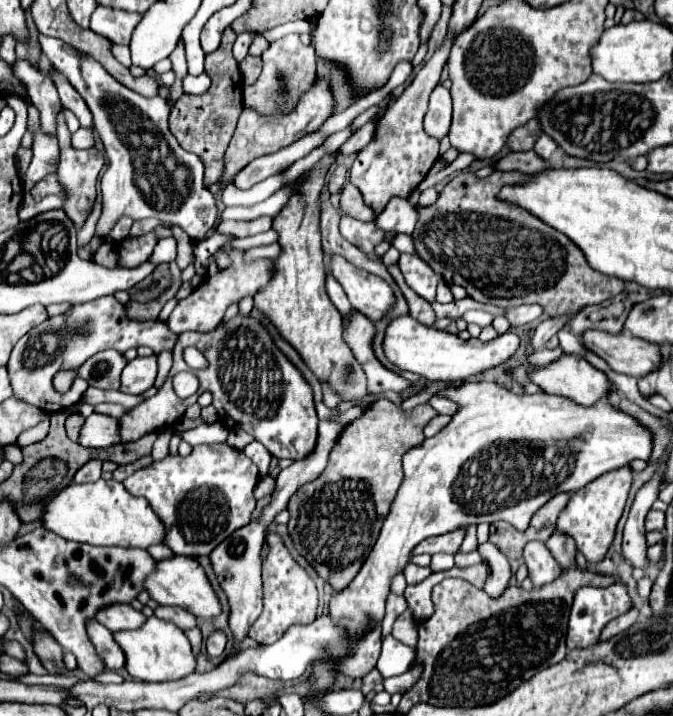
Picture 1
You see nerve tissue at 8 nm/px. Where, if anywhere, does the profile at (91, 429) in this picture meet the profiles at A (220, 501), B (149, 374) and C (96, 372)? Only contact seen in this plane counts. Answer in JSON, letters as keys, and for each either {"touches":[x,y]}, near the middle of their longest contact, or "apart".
{"A":"apart","B":"apart","C":"apart"}

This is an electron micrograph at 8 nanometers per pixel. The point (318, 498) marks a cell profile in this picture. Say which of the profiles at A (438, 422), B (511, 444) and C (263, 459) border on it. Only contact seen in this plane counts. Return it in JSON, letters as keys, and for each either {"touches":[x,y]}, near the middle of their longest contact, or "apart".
{"A":{"touches":[426,425]},"B":{"touches":[386,514]},"C":"apart"}

